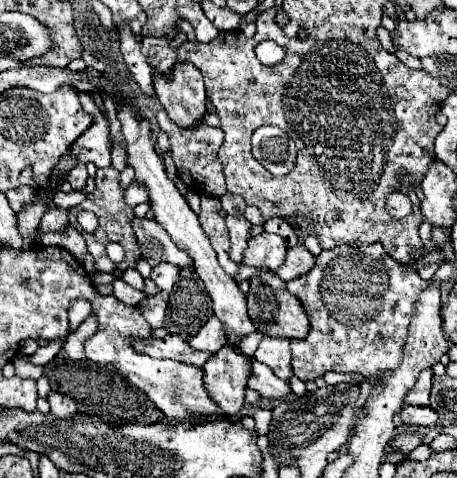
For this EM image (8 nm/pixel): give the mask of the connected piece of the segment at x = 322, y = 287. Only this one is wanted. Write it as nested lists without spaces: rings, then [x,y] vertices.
[[[380,242],[358,248],[344,244],[332,250],[322,250],[310,272],[286,282],[290,294],[300,300],[310,320],[310,334],[304,340],[290,342],[294,374],[302,382],[318,380],[326,372],[352,372],[370,378],[376,372],[386,372],[400,366],[402,346],[412,320],[412,302],[424,284],[428,282],[422,280],[418,272],[412,272],[412,268],[404,268],[404,264],[396,262]]]

